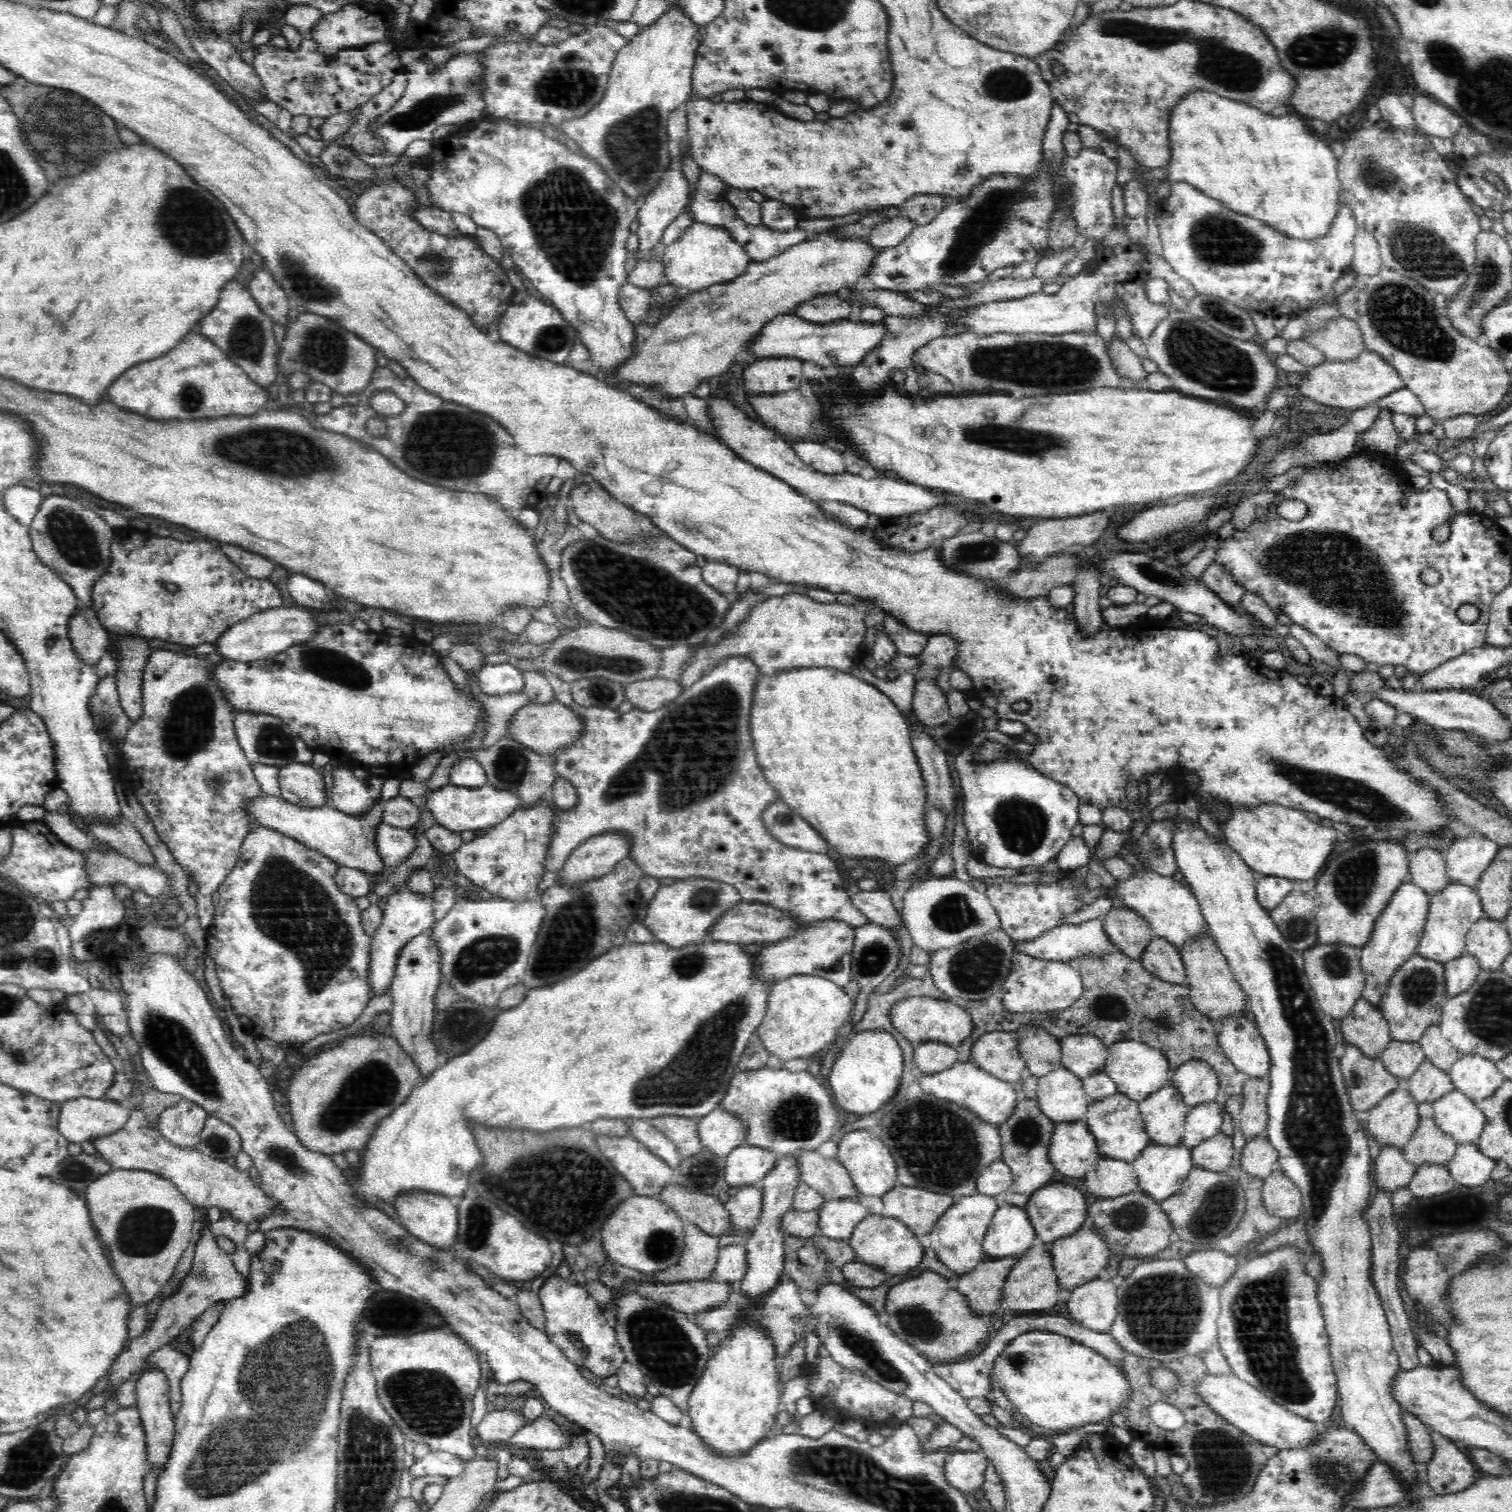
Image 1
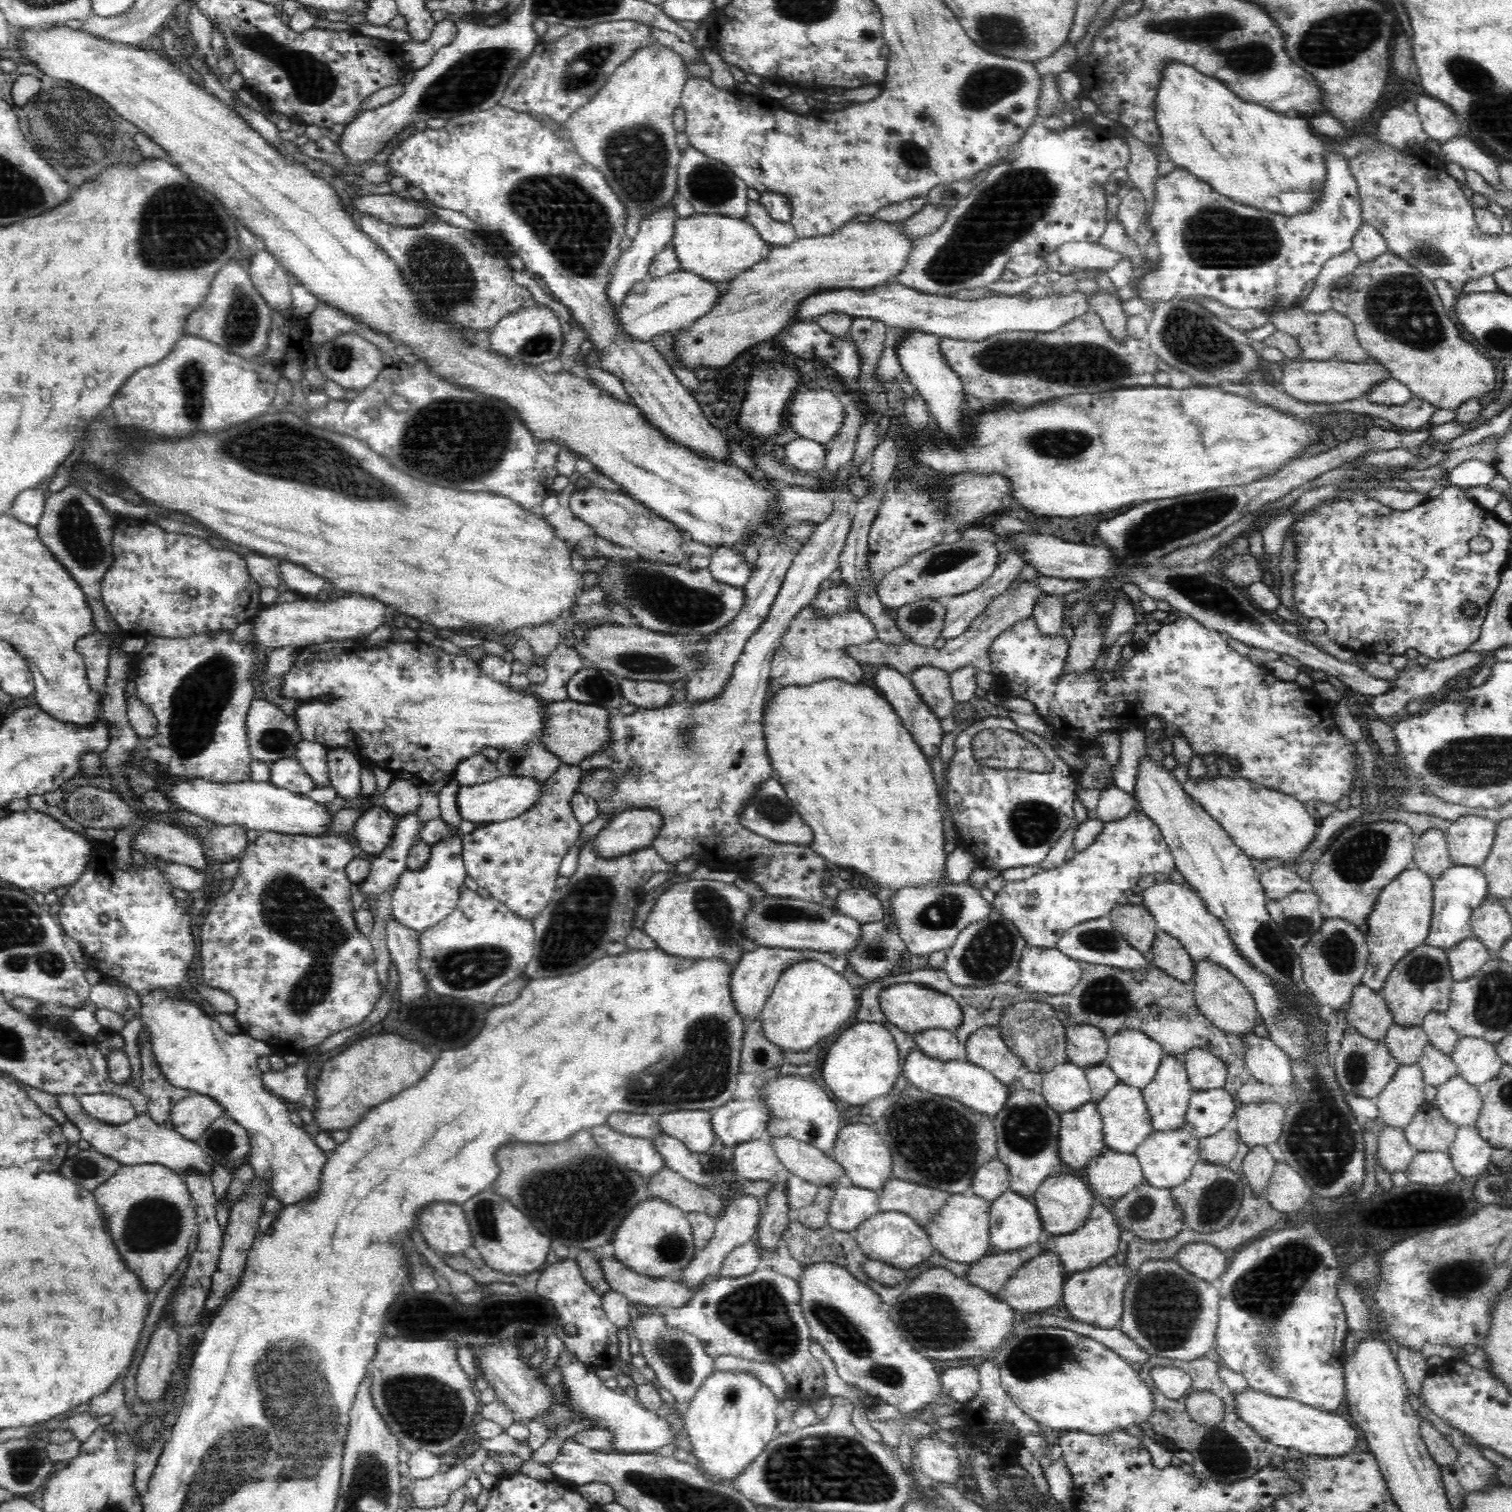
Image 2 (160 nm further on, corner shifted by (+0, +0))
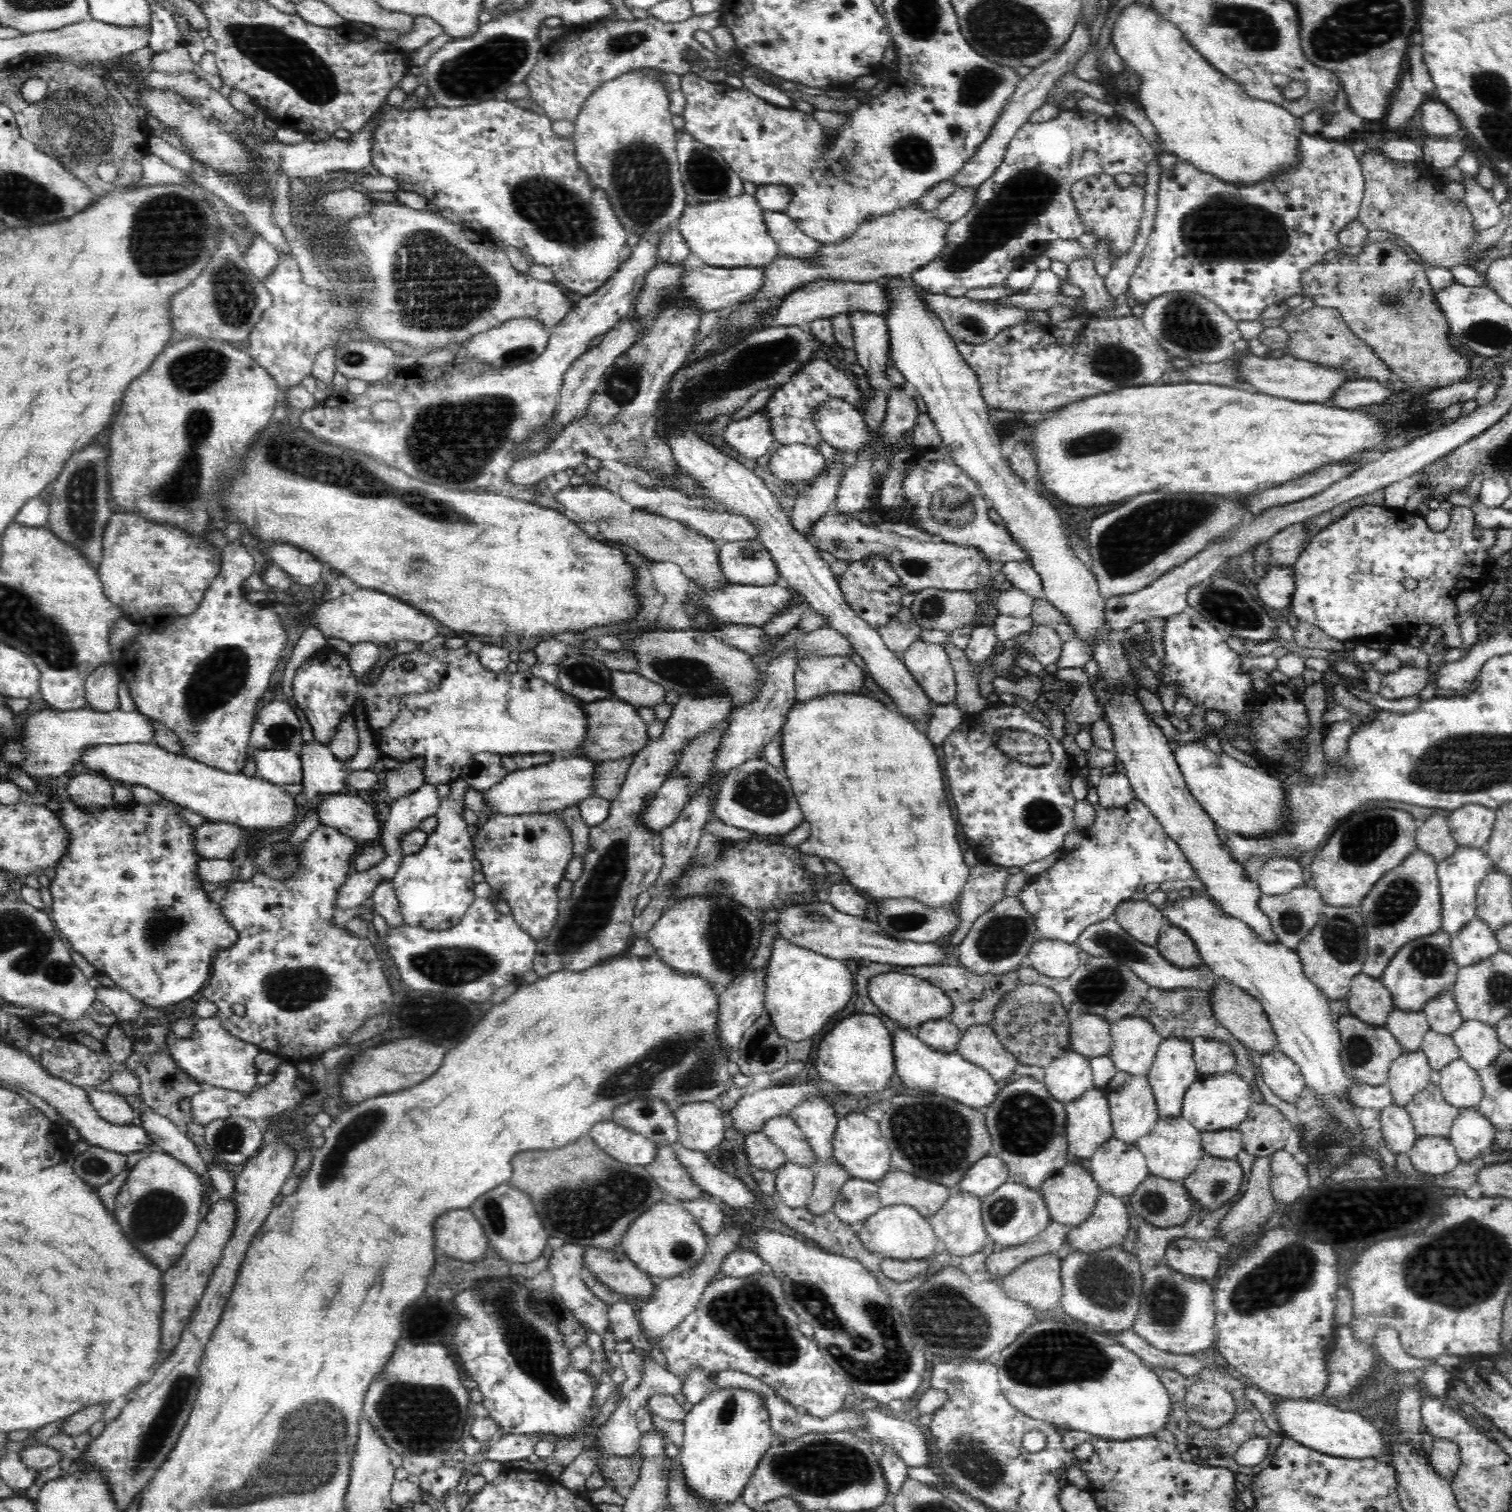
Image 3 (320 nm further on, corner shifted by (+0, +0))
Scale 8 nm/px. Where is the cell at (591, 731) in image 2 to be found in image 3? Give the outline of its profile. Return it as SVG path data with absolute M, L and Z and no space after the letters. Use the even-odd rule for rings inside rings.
M604 699L591 703L581 702L586 715L587 740L579 745L584 757L598 761L612 761L632 756L649 745L647 722L638 713L638 707L626 701Z

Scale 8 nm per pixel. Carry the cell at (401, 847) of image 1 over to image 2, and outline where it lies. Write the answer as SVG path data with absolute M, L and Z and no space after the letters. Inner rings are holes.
M381 802L366 809L354 823L351 836L360 850L368 854L382 852L392 840L396 817L382 809Z

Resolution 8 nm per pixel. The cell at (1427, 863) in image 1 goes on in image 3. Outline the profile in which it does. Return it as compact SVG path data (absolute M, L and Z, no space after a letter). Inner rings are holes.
M1435 814L1419 822L1414 832L1417 848L1434 857L1438 862L1448 858L1458 848L1454 837L1450 834L1448 818Z

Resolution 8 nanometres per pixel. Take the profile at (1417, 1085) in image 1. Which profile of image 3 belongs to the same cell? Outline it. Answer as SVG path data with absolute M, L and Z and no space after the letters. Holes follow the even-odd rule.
M1432 1030L1426 1031L1421 1050L1426 1053L1430 1067L1439 1072L1444 1070L1453 1060L1461 1058L1452 1035L1438 1034L1438 1032Z

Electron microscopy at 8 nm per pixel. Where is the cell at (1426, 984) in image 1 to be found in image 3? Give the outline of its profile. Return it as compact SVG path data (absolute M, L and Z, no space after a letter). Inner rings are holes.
M1440 929L1433 935L1406 943L1390 960L1380 979L1390 991L1398 1010L1422 1011L1428 999L1453 990L1458 969L1451 949L1451 935Z

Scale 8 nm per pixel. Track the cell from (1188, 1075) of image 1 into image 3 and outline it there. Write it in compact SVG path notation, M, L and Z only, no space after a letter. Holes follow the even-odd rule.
M1195 1036L1191 1041L1194 1064L1200 1076L1204 1078L1234 1072L1236 1058L1228 1043L1202 1036Z

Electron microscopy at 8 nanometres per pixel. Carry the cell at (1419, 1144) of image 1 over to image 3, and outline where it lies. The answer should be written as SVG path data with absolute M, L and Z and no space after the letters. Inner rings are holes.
M1432 1083L1420 1091L1405 1108L1420 1139L1424 1136L1449 1139L1459 1112L1458 1108L1446 1103L1439 1086Z

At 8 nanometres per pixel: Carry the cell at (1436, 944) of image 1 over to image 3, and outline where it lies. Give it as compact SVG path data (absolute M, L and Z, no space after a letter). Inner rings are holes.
M1458 847L1454 854L1437 862L1437 874L1442 903L1442 931L1456 934L1476 918L1476 896L1481 880L1494 869L1490 857L1482 847Z

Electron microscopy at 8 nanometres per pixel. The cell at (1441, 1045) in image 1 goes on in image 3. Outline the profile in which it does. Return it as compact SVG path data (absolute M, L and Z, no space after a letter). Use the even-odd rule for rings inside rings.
M1453 990L1444 992L1434 999L1428 999L1423 1008L1428 1019L1430 1030L1442 1035L1452 1035L1464 1022L1458 1014L1458 1005Z

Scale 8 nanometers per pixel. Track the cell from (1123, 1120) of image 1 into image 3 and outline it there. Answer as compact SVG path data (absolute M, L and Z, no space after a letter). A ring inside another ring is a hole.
M1119 1071L1104 1090L1110 1108L1114 1139L1132 1144L1152 1132L1160 1116L1147 1075L1132 1076Z

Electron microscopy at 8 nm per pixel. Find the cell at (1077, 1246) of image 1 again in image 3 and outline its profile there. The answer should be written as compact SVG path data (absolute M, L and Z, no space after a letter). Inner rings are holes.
M1103 1192L1090 1218L1071 1227L1066 1234L1066 1244L1071 1251L1082 1253L1120 1246L1131 1227L1129 1217L1129 1209L1122 1197Z

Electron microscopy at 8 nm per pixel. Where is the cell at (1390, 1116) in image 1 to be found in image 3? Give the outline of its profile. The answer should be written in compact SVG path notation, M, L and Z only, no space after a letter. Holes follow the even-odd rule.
M1424 1051L1403 1052L1390 1065L1387 1087L1394 1098L1394 1106L1404 1108L1420 1091L1431 1084L1433 1069Z

